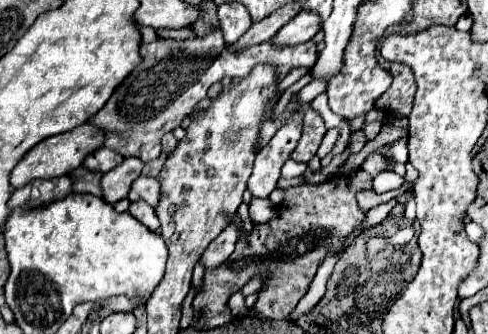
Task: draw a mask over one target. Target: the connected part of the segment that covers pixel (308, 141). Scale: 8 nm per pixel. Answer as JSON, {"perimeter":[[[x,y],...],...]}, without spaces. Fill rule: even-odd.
{"perimeter":[[[309,105],[299,109],[303,113],[303,135],[297,149],[291,153],[291,159],[297,163],[307,163],[319,149],[321,139],[325,135],[325,125],[319,113],[311,111]]]}

